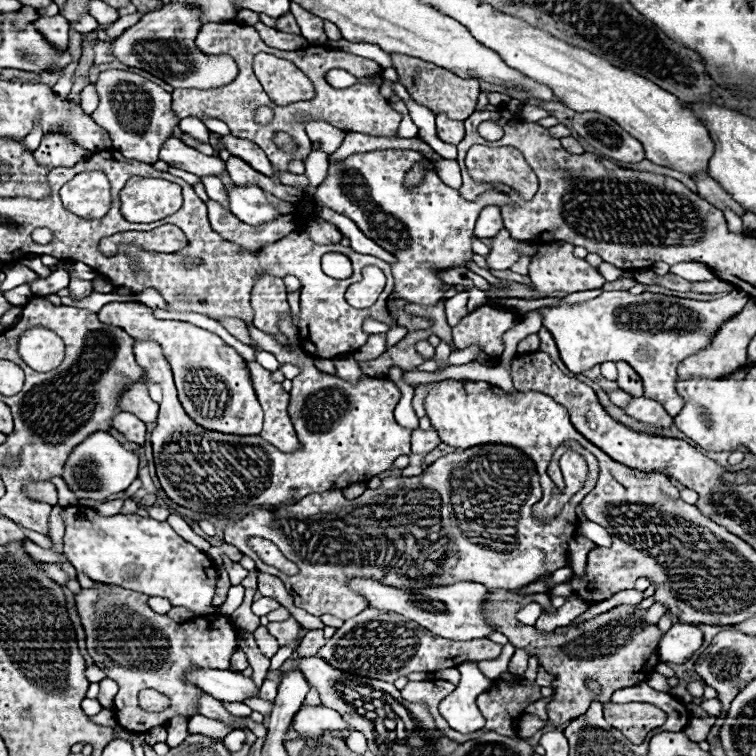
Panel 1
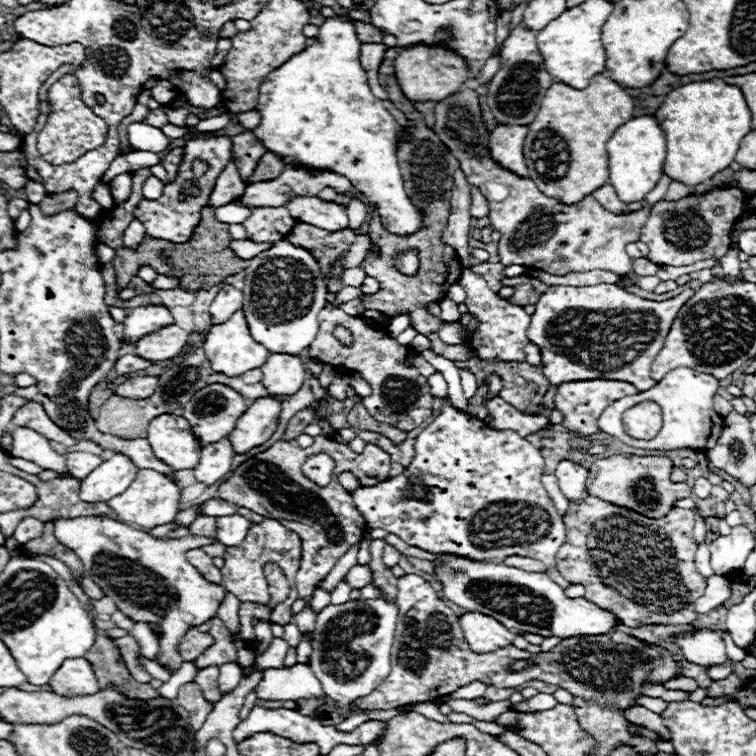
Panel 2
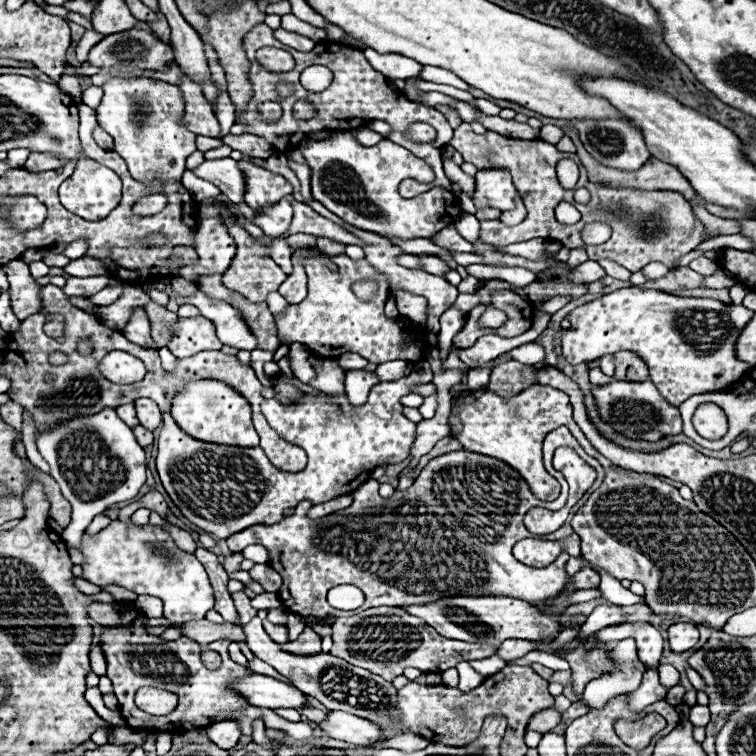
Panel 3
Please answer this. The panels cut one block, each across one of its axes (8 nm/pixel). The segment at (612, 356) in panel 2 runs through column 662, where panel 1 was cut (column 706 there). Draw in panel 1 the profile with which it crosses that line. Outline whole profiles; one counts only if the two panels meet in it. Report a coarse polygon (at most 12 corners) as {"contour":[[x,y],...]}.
{"contour":[[602,292],[540,308],[562,362],[628,362],[676,416],[678,364],[738,314],[710,302]]}

